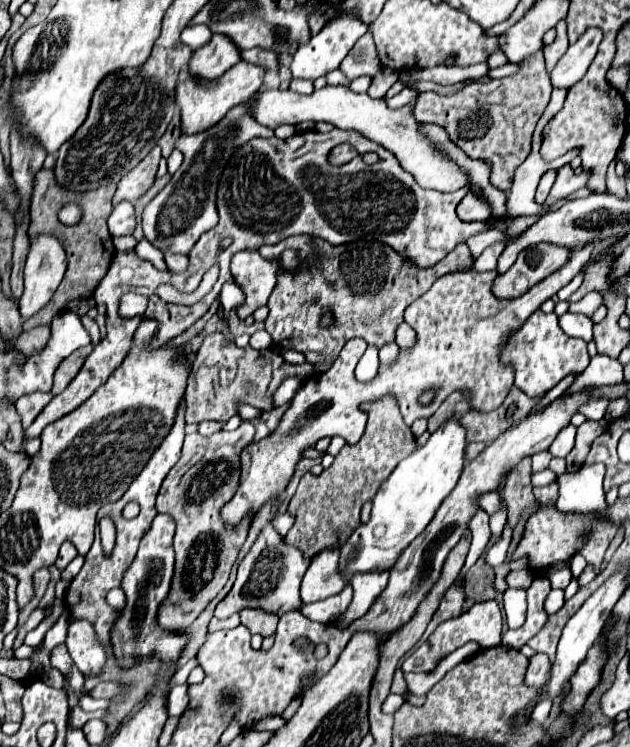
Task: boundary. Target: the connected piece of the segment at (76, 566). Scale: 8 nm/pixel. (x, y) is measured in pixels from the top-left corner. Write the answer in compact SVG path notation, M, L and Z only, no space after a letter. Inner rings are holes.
M77 555L68 566L62 571L61 577L64 580L71 581L80 571L84 564L84 556Z

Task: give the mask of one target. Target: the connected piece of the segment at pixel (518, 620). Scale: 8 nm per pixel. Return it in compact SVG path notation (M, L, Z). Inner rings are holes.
M522 587L506 589L502 595L502 605L504 605L504 615L506 615L508 627L518 629L526 617L526 589L522 589Z

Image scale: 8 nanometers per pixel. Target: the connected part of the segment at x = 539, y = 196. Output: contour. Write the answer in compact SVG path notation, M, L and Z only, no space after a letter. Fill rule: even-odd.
M548 171L542 179L540 179L540 185L538 185L538 191L536 191L536 203L544 203L544 199L548 197L550 189L552 189L552 183L556 179L556 171Z

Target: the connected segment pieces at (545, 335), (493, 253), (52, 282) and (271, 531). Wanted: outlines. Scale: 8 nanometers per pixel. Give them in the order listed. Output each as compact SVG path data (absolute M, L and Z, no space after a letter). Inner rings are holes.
M536 311L514 337L508 339L508 345L502 353L504 363L512 363L516 369L514 385L524 391L528 397L538 397L548 393L556 383L560 383L566 375L574 373L580 375L590 363L586 343L582 339L568 337L560 325L556 313L542 313Z
M497 243L487 247L475 261L474 269L479 272L495 270L500 254L504 251L505 243Z
M28 233L28 255L26 255L26 265L24 265L24 295L20 299L20 315L22 319L30 319L34 313L38 313L54 295L54 291L58 289L60 281L64 279L66 273L66 251L62 247L62 243L52 237L52 235L36 235L32 237Z
M272 523L264 525L254 545L238 565L238 577L232 591L216 607L216 617L226 619L246 607L258 607L262 611L294 611L302 605L300 599L300 581L310 565L310 559L302 555L296 547L288 547Z

